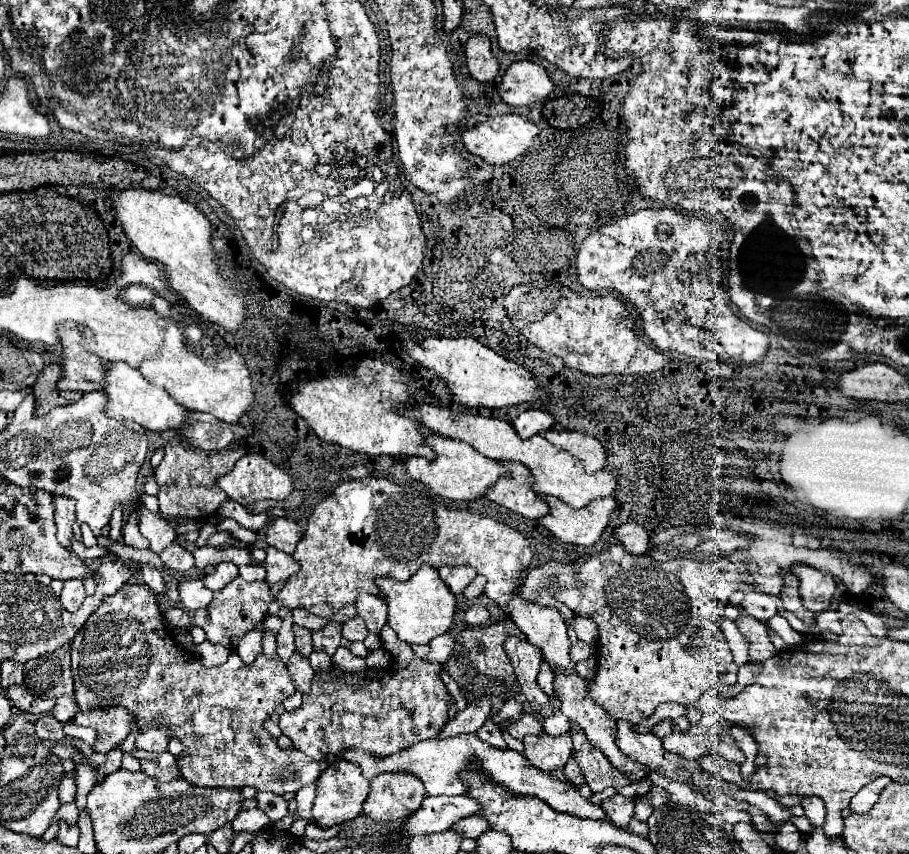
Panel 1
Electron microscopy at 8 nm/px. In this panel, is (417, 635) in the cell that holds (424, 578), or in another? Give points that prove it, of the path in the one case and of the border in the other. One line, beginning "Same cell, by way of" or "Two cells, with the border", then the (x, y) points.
Same cell, by way of (410, 610)

